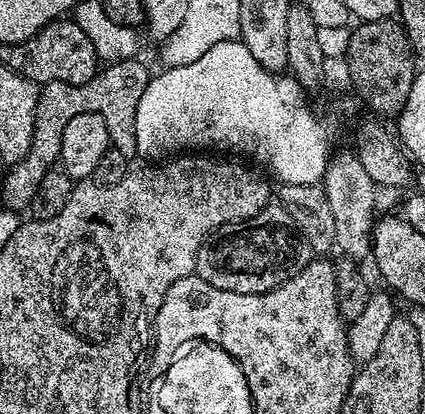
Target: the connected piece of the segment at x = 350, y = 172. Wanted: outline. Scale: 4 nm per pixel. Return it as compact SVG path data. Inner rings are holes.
M351 149L337 153L331 159L322 179L326 192L326 200L330 200L330 209L334 212L334 232L336 246L341 255L353 260L367 259L372 252L372 230L376 226L376 193L378 187L366 168L362 168L362 160ZM337 157L337 158L336 158Z

